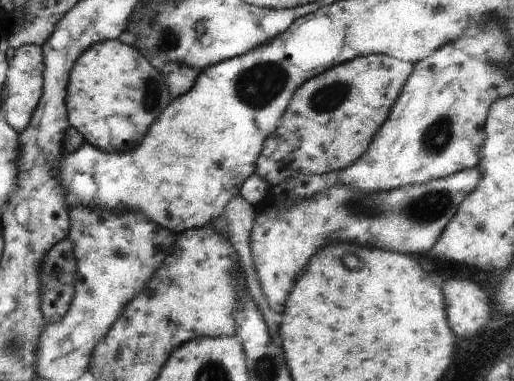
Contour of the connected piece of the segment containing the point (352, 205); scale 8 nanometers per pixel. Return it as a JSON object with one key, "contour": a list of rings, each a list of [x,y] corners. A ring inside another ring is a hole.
{"contour":[[[471,168],[391,191],[368,192],[346,185],[331,186],[290,209],[277,206],[265,209],[254,217],[250,246],[268,304],[273,311],[283,313],[291,290],[305,273],[309,258],[327,244],[356,242],[360,246],[408,255],[412,252],[428,253],[457,213],[458,205],[479,182],[480,171]]]}

